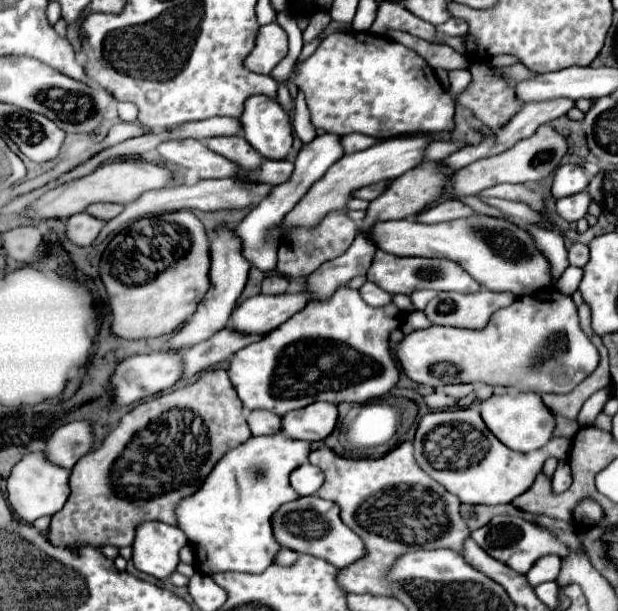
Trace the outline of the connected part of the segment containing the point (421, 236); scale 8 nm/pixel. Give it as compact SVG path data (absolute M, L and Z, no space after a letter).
M471 216L463 220L453 220L453 222L443 222L443 224L419 224L415 220L393 220L393 222L381 222L373 224L373 228L361 230L367 234L367 238L373 238L373 244L379 250L385 250L395 256L423 256L423 258L449 258L463 266L483 288L493 290L493 292L513 292L515 296L527 296L535 294L537 290L545 288L551 284L551 274L549 274L549 262L541 256L541 252L535 248L535 242L531 234L527 234L523 228L501 220L501 218L489 218L489 216Z

